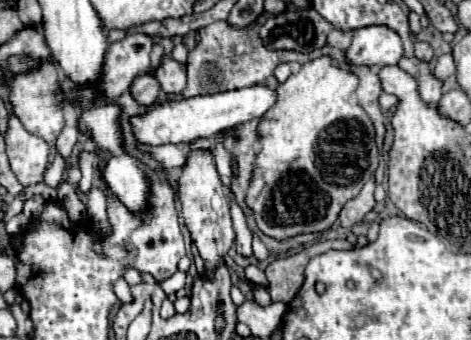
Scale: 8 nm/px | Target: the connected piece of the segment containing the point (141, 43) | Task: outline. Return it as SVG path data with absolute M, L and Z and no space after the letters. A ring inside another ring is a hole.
M136 32L110 44L106 50L106 64L102 64L102 84L98 84L106 100L116 100L130 90L136 76L148 72L152 44L150 36Z

